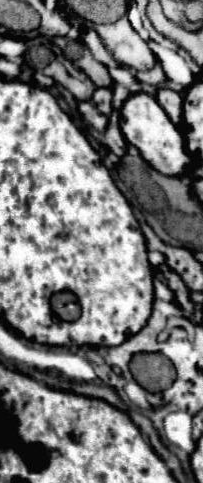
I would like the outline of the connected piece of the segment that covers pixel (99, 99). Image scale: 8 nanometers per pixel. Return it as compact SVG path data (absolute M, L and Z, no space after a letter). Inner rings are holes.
M97 88L97 90L93 92L91 102L95 104L95 108L97 108L101 114L105 114L105 116L111 114L111 90L109 90L109 88Z

